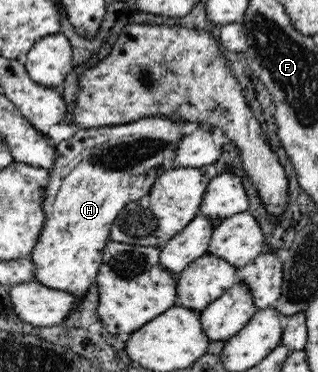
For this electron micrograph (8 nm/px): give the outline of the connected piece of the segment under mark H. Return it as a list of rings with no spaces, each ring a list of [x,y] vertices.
[[[147,115],[131,123],[79,129],[71,139],[56,145],[58,156],[50,169],[50,178],[43,202],[45,225],[31,259],[35,264],[35,278],[45,287],[72,291],[83,297],[96,283],[105,247],[110,242],[112,225],[122,209],[131,202],[138,202],[149,193],[153,183],[164,171],[177,166],[176,149],[182,137],[180,125],[185,121],[168,115]]]

